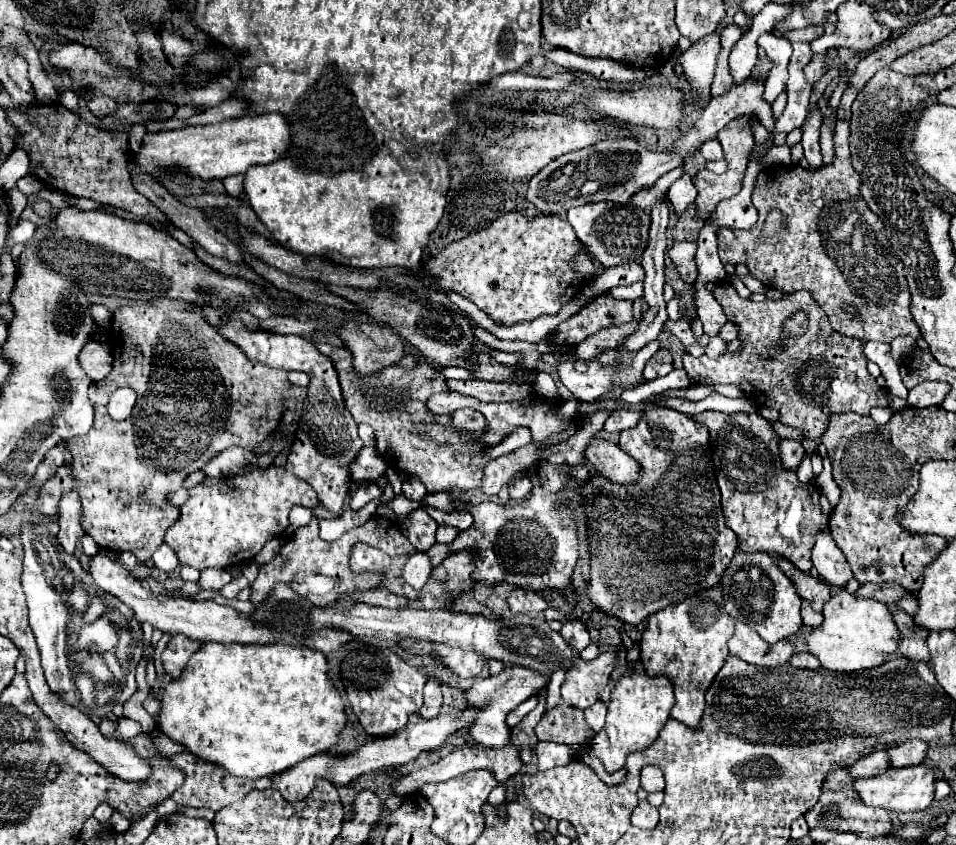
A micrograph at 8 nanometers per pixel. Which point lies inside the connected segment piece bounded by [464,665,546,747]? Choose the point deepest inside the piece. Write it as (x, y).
(494, 697)

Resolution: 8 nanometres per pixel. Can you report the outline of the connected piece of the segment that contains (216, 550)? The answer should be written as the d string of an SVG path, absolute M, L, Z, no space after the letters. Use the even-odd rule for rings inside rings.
M275 464L266 471L250 471L242 477L226 479L226 489L214 489L212 485L216 483L220 481L208 479L204 485L194 487L190 505L182 505L178 521L168 527L164 535L164 543L176 551L180 563L200 571L250 561L266 541L284 533L288 527L288 513L294 505L310 509L318 505L316 491L306 481L300 481L284 466Z

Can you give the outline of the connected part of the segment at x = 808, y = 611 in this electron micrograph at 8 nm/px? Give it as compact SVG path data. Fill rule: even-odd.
M802 601L802 619L804 619L804 625L806 627L820 627L820 623L824 621L822 613L816 613L808 601Z

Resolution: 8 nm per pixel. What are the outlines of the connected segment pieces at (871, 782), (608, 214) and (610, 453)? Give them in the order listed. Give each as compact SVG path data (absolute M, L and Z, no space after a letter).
M920 763L914 767L902 767L894 769L890 767L886 773L878 777L866 777L858 779L854 783L858 797L868 805L868 807L882 807L892 813L912 813L912 811L924 811L934 799L934 783L936 783L938 771L930 767L928 763Z
M612 201L586 203L584 207L574 207L568 211L568 223L576 231L576 237L590 247L590 253L602 263L602 267L614 267L620 263L640 261L644 247L648 245L650 219L648 213L636 205L622 205Z
M600 437L592 439L584 451L584 457L598 473L614 483L632 483L638 479L640 465L612 441Z

